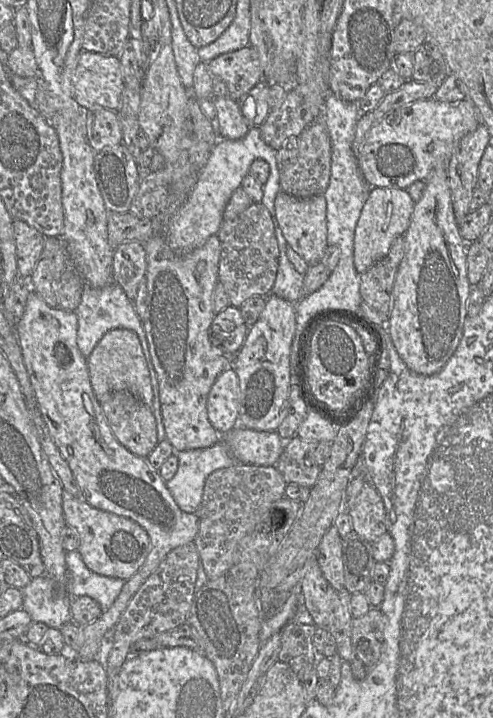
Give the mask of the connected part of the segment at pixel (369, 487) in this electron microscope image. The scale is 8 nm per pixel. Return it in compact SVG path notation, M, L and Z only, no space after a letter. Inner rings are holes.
M371 483L363 486L349 509L342 510L348 512L353 531L366 541L372 543L387 533L384 503Z

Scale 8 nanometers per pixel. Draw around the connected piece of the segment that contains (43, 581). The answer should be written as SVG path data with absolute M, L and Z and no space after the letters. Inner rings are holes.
M46 574L31 581L21 589L23 596L22 608L31 617L33 623L41 622L50 629L60 629L72 621L70 602L66 588L56 583Z

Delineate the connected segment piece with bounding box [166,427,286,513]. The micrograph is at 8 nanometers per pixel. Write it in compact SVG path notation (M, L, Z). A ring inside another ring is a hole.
M235 427L227 434L221 435L221 439L211 447L176 452L178 468L173 478L166 482L166 487L181 511L195 513L202 500L205 481L212 472L236 463L275 466L283 452L285 440L281 439L277 431L256 431Z

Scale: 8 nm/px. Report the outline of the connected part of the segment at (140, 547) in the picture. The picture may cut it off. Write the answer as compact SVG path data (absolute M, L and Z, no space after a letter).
M65 490L62 494L62 510L66 526L75 529L80 537L77 551L89 570L127 581L143 565L150 550L150 539L135 521L97 509L86 501L74 498Z

